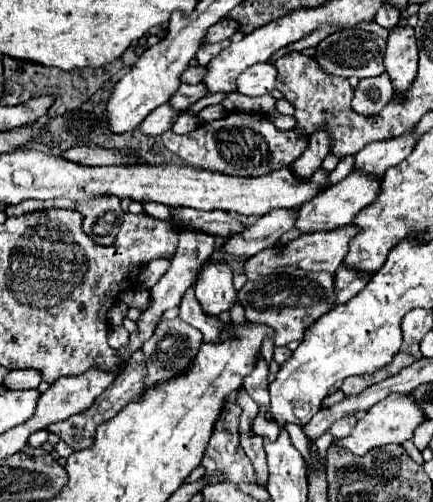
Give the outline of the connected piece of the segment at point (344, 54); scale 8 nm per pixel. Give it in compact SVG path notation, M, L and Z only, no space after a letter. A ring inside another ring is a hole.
M352 28L352 30L340 30L340 32L324 38L318 44L318 52L314 58L318 60L320 68L326 70L328 74L336 74L342 78L350 78L350 76L370 78L370 76L380 76L384 72L384 64L382 64L384 52L386 52L386 40L384 38L370 34L366 30Z

